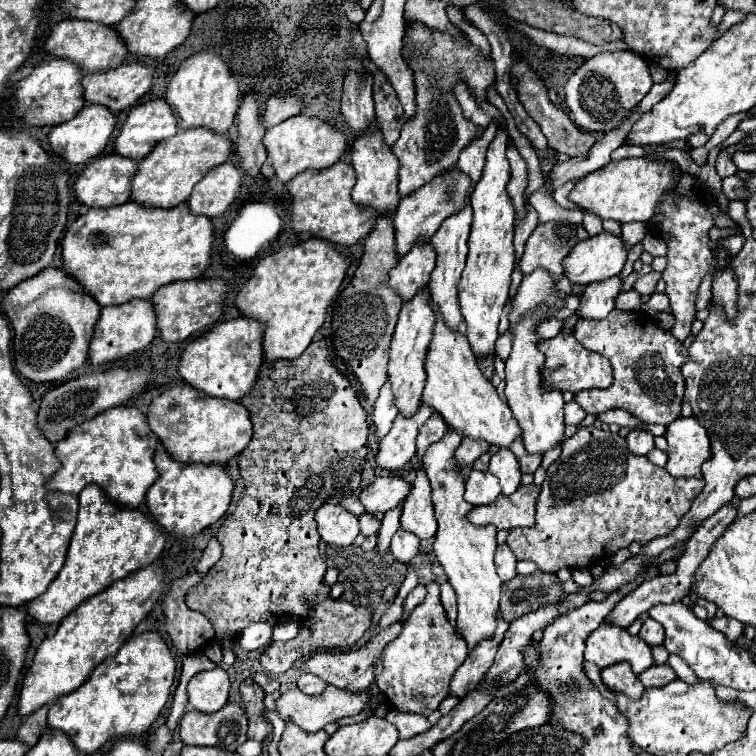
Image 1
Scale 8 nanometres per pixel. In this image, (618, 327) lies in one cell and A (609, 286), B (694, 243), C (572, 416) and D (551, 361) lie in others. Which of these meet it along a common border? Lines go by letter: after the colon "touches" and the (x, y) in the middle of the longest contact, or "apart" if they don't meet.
A: touches (595, 319)
B: touches (675, 337)
C: touches (580, 406)
D: touches (600, 355)

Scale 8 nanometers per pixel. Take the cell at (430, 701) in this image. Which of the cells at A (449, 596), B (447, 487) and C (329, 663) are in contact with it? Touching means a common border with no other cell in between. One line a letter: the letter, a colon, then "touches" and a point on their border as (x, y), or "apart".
A: touches (443, 607)
B: touches (462, 637)
C: touches (391, 641)

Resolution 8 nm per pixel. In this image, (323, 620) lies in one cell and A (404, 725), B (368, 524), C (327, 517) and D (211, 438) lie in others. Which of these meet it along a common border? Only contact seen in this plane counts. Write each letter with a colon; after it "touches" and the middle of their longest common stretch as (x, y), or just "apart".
A: apart
B: apart
C: touches (315, 520)
D: touches (252, 425)

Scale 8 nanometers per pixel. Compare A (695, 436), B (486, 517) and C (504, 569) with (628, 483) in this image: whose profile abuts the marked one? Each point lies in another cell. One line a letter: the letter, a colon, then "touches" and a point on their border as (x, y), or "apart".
A: touches (680, 476)
B: touches (534, 514)
C: touches (512, 551)

